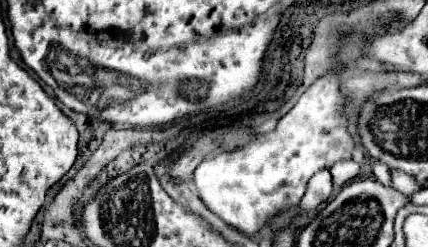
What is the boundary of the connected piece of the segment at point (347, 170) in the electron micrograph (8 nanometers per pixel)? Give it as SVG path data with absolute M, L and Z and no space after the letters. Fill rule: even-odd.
M350 160L350 162L340 162L338 166L334 166L334 168L330 170L330 173L334 186L342 187L358 176L360 173L360 165L352 162L352 160Z

